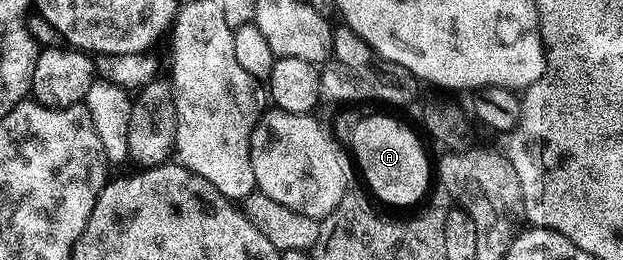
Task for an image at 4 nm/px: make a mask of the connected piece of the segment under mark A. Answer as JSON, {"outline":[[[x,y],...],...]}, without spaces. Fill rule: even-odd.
{"outline":[[[365,113],[354,128],[350,154],[355,169],[356,166],[360,169],[365,184],[369,186],[367,189],[377,203],[380,201],[388,206],[412,206],[427,192],[428,181],[434,178],[434,170],[430,162],[428,166],[428,154],[420,143],[421,135],[417,134],[406,123],[388,114]]]}

